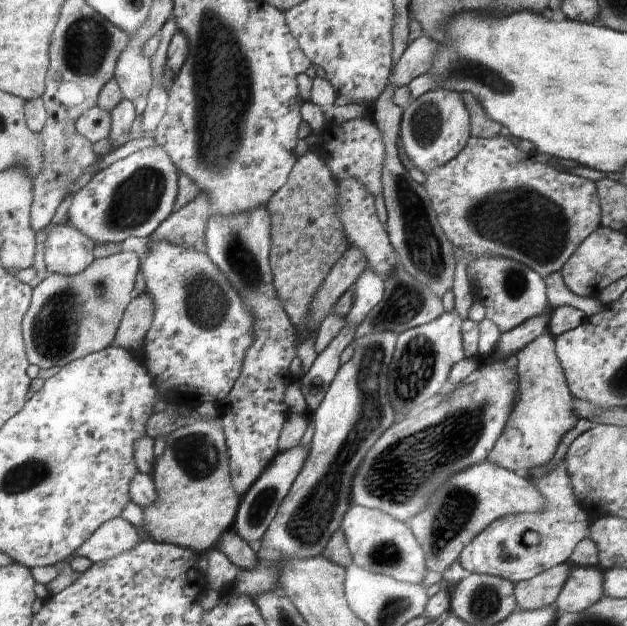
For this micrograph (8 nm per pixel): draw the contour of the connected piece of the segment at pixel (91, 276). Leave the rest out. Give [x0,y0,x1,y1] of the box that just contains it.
[22,252,142,368]

